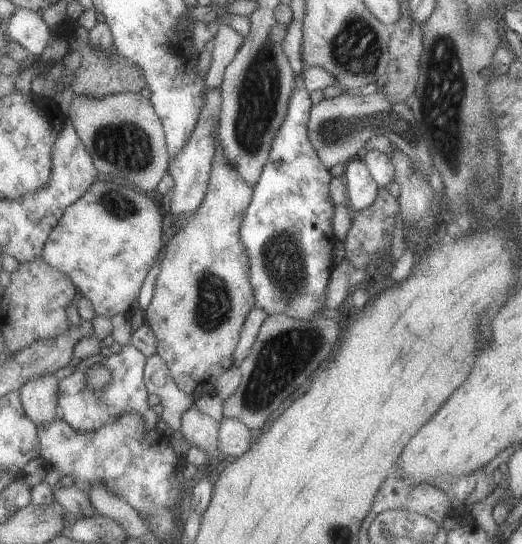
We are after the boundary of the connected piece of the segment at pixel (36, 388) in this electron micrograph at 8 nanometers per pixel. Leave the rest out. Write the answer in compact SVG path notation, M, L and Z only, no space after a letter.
M45 375L27 381L20 390L26 413L38 426L61 420L59 381L55 375Z

